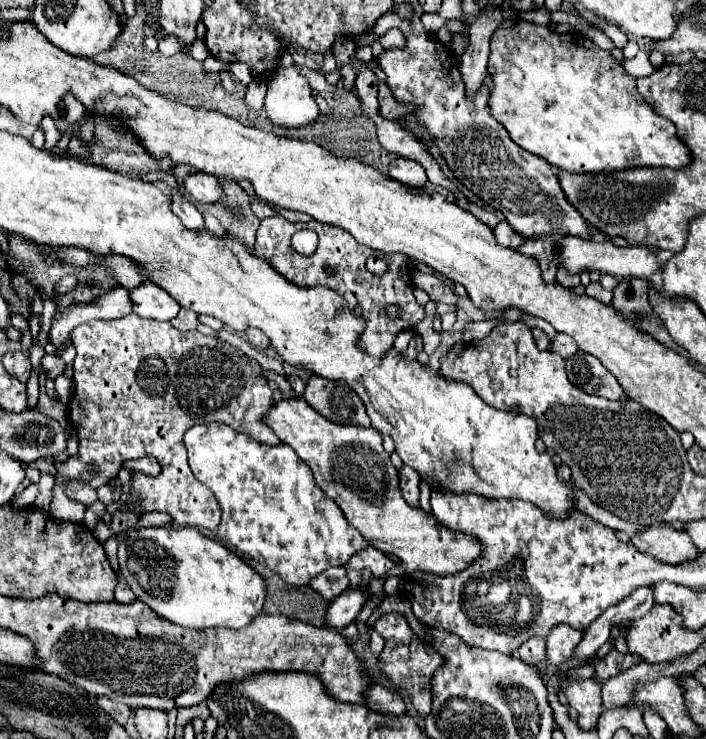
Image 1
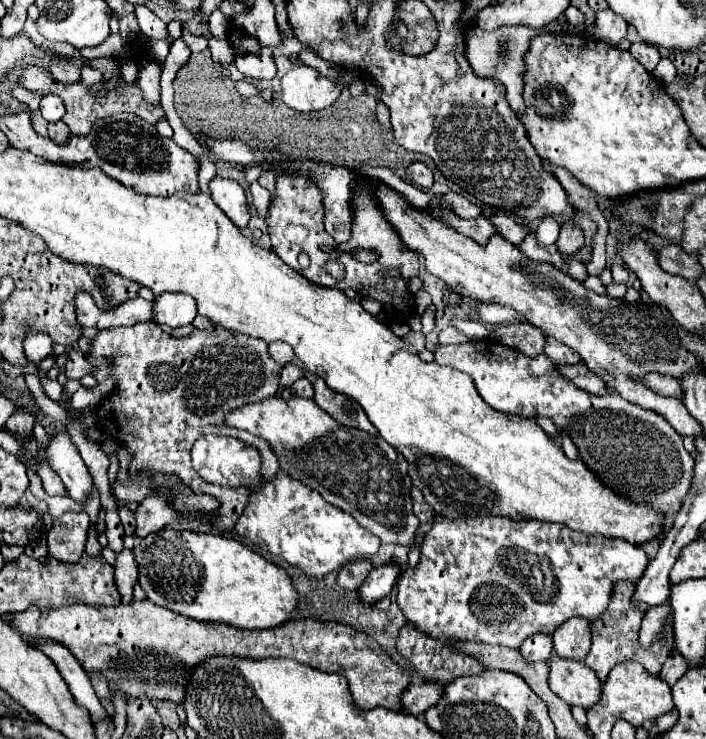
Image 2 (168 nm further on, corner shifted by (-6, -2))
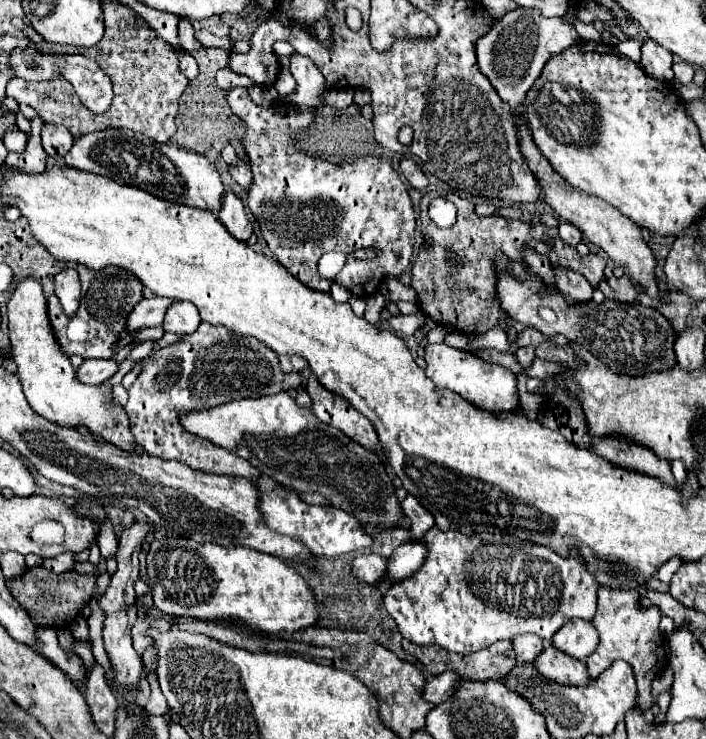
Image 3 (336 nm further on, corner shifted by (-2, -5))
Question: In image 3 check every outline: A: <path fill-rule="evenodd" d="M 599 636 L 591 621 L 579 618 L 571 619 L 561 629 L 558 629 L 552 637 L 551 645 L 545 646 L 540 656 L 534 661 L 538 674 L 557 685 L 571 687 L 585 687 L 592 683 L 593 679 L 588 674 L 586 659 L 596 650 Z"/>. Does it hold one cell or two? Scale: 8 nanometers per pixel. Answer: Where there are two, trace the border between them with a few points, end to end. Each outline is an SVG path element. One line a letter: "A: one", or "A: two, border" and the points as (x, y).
A: two, border (551, 645), (567, 655), (584, 662)

